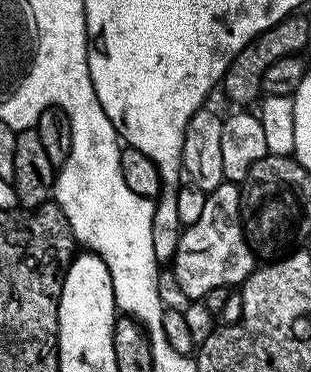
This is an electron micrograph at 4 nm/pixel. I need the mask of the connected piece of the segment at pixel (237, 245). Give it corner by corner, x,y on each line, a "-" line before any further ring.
224,181
208,194
202,216
198,216
194,224
181,229
170,269
176,277
176,286
185,294
185,299
202,300
210,288
239,287
257,269
258,258
248,247
244,221
240,218
240,191
241,187
237,183

